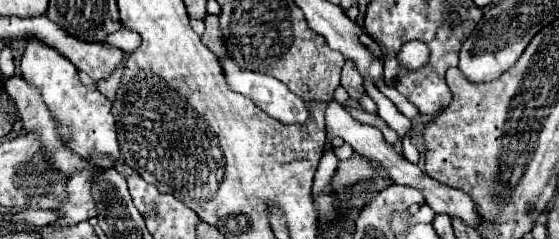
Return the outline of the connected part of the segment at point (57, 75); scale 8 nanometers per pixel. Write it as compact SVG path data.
M30 38L28 46L24 50L24 56L22 56L22 76L40 90L54 120L58 124L66 124L72 130L72 140L66 142L66 146L72 152L86 158L96 148L98 152L108 154L112 158L120 156L114 116L110 112L110 108L112 108L110 100L106 96L102 96L98 90L86 88L78 78L76 66L68 58L64 58L58 50L50 48L48 44L44 46L44 42Z

